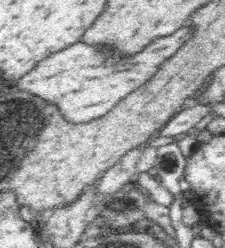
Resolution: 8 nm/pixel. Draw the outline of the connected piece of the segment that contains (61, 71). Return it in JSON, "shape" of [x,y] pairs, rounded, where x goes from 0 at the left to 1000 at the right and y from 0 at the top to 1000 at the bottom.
{"shape":[[[809,109],[756,149],[711,149],[676,165],[676,181],[658,181],[631,214],[604,214],[569,238],[507,246],[498,262],[471,262],[471,198],[427,214],[427,190],[338,173],[178,246],[178,262],[160,262],[142,294],[116,294],[80,327],[80,359],[213,407],[222,423],[240,415],[302,496],[382,496],[453,472],[542,391],[604,367],[622,343],[644,343],[649,327],[667,327],[676,302],[693,298],[693,278],[747,230],[764,230],[836,157],[853,157],[853,133],[862,125],[844,109]]]}

